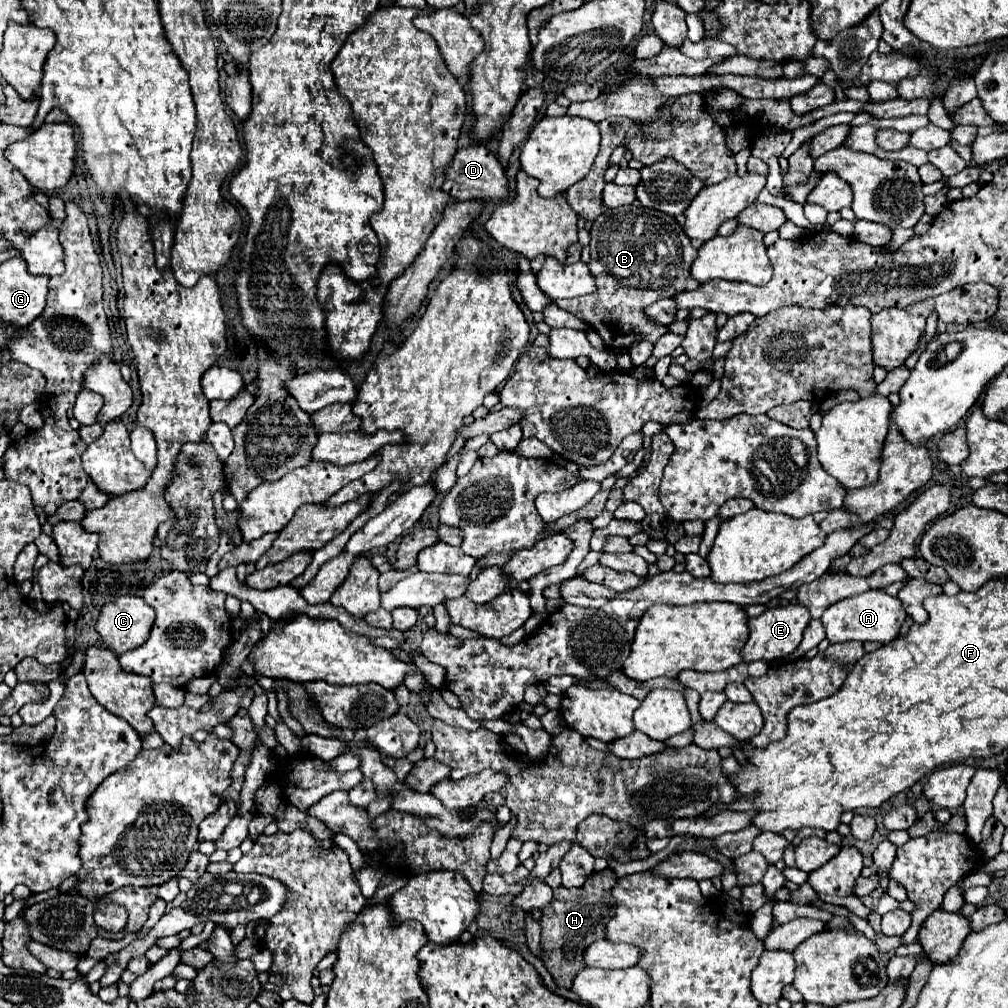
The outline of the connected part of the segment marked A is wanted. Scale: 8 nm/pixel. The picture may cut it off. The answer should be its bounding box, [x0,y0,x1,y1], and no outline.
[821,589,907,643]

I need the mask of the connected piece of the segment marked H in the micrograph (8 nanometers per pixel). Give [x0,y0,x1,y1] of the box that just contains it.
[539,869,617,987]

